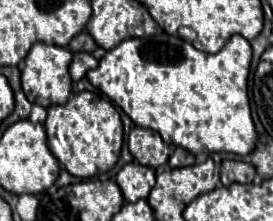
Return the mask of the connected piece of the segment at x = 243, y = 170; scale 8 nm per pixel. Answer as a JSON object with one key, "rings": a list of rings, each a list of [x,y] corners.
{"rings":[[[224,160],[222,168],[220,168],[220,180],[224,186],[232,184],[232,182],[252,182],[256,176],[254,166],[246,164],[246,162],[238,162],[238,160]]]}

